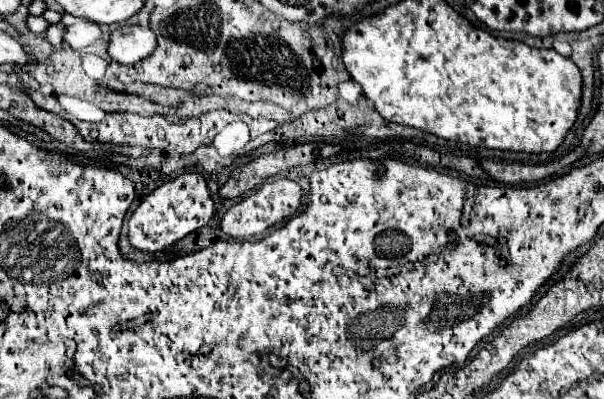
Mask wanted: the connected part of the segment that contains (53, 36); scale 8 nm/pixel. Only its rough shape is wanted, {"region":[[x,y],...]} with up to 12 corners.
{"region":[[62,23],[48,25],[44,39],[52,47],[62,41],[64,27]]}

